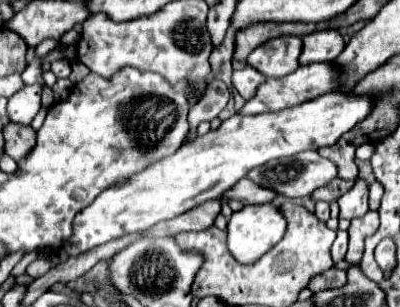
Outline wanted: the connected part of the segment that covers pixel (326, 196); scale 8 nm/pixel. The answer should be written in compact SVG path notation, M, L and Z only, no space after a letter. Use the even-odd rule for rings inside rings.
M336 177L336 179L332 179L332 183L320 187L312 197L314 197L316 201L336 201L336 199L342 197L350 187L352 187L352 181L344 181L344 179L340 179L340 177Z

